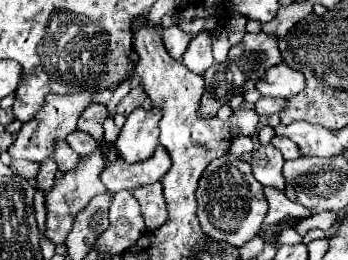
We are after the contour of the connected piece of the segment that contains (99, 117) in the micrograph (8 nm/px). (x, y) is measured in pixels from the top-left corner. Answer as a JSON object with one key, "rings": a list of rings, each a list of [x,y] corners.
{"rings":[[[91,104],[81,112],[79,122],[77,122],[77,130],[91,134],[97,140],[99,148],[103,148],[107,144],[103,140],[103,122],[107,116],[109,116],[109,110],[105,104]]]}

